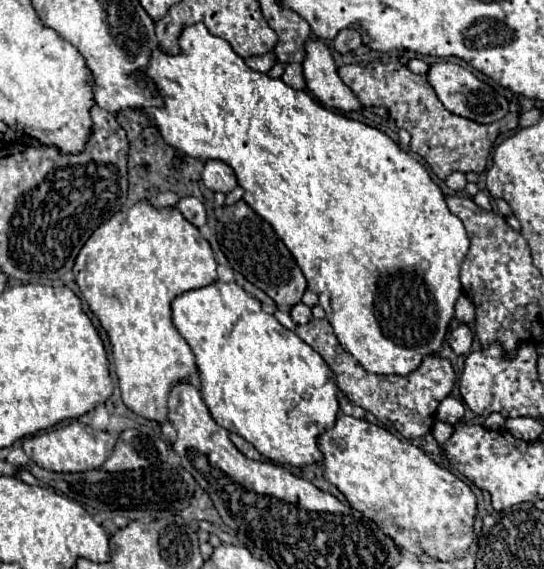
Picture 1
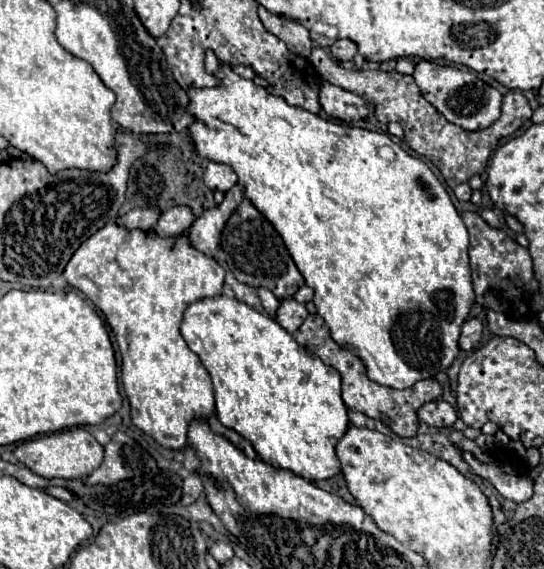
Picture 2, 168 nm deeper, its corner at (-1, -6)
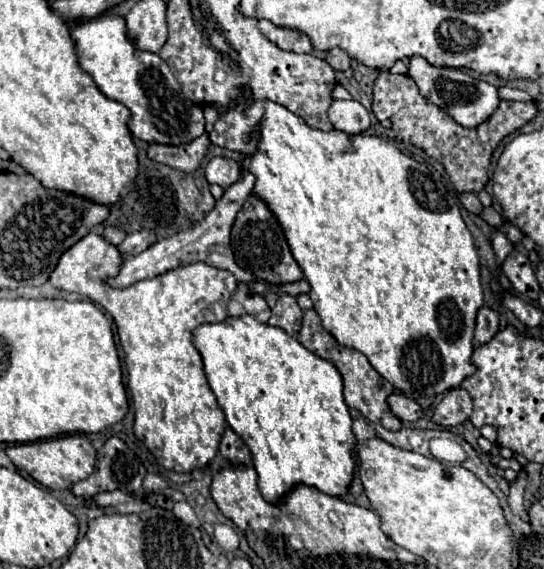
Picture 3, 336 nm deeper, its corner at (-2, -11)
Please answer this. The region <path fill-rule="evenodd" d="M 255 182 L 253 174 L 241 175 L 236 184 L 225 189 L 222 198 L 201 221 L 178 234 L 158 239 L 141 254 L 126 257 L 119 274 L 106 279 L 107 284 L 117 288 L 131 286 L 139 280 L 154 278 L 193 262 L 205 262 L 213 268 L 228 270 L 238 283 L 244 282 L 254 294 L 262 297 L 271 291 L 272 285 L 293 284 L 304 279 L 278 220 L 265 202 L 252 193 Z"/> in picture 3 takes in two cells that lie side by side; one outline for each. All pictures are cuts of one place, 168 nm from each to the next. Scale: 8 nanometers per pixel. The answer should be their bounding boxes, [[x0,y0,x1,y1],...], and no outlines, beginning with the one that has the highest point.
[[106,173,271,297],[230,193,304,286]]

